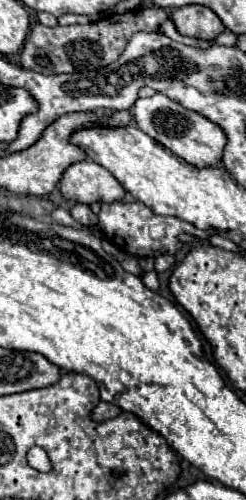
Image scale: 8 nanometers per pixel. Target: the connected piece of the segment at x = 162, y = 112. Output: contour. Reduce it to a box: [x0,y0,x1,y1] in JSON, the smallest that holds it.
[131,93,227,167]

